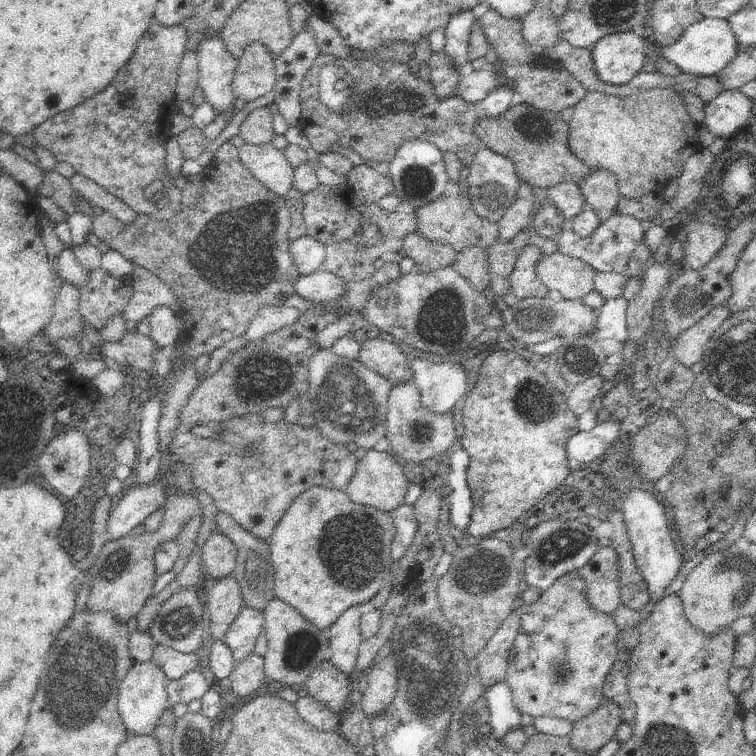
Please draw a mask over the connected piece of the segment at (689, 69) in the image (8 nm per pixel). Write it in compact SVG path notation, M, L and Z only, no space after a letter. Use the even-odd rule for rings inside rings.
M704 17L700 22L688 26L686 32L678 38L678 42L674 42L672 46L660 48L660 50L662 50L662 56L676 65L681 73L711 79L720 70L724 70L736 56L739 56L741 48L726 19Z

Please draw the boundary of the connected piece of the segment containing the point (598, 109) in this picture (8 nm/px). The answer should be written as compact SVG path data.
M654 88L632 96L619 98L600 92L587 92L574 106L569 124L569 148L590 170L604 168L617 177L623 198L642 198L648 192L663 193L670 180L679 179L690 156L703 150L698 138L701 125L693 121L686 111L684 98L673 90Z

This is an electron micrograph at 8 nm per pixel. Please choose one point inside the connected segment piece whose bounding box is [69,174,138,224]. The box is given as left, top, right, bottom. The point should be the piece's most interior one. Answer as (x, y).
(102, 201)

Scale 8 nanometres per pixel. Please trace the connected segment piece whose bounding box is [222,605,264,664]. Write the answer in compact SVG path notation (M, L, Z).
M244 605L234 623L228 628L226 636L222 638L230 648L236 664L254 651L257 638L263 631L263 625L263 612Z

